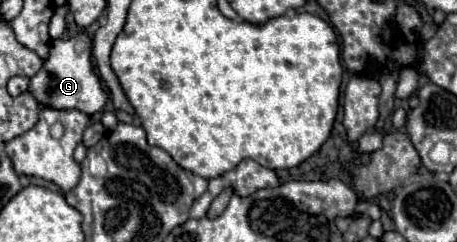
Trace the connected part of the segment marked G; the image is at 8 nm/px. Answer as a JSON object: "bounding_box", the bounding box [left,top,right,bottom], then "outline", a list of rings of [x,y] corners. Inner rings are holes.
{"bounding_box":[28,33,108,115],"outline":[[[80,33],[70,39],[54,39],[42,69],[34,77],[30,77],[28,91],[40,105],[50,109],[78,109],[86,115],[102,111],[102,107],[108,101],[108,93],[100,77],[94,73],[90,55],[92,55],[92,39],[86,33]]]}

